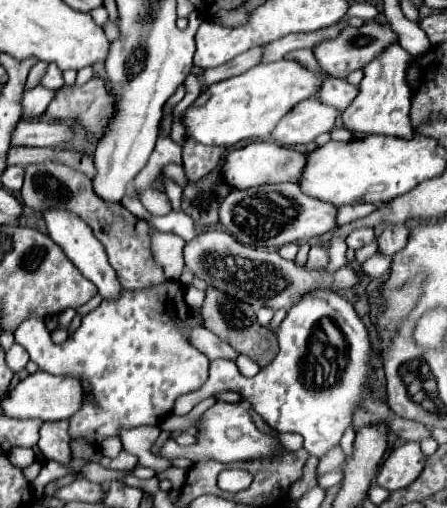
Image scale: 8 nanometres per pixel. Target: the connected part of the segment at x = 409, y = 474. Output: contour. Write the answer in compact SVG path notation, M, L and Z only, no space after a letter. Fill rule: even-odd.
M405 442L395 448L377 472L377 484L389 492L407 488L423 472L425 456L417 442Z

